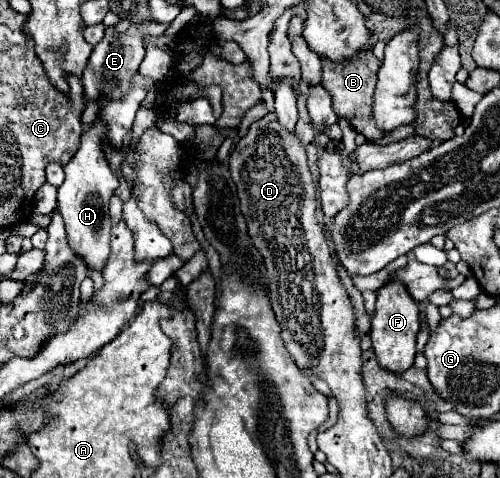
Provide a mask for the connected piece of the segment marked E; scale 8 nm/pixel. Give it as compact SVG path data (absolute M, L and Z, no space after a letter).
M120 20L114 28L106 28L106 36L100 44L94 46L94 52L90 56L88 68L84 72L84 88L86 88L86 100L90 102L88 108L82 114L82 126L88 128L94 124L98 116L98 108L104 108L110 100L118 100L124 96L130 88L132 76L138 70L140 62L144 60L144 48L142 48L142 36L144 34L164 34L168 30L166 24L160 22L146 22L146 24L134 24L130 20Z

